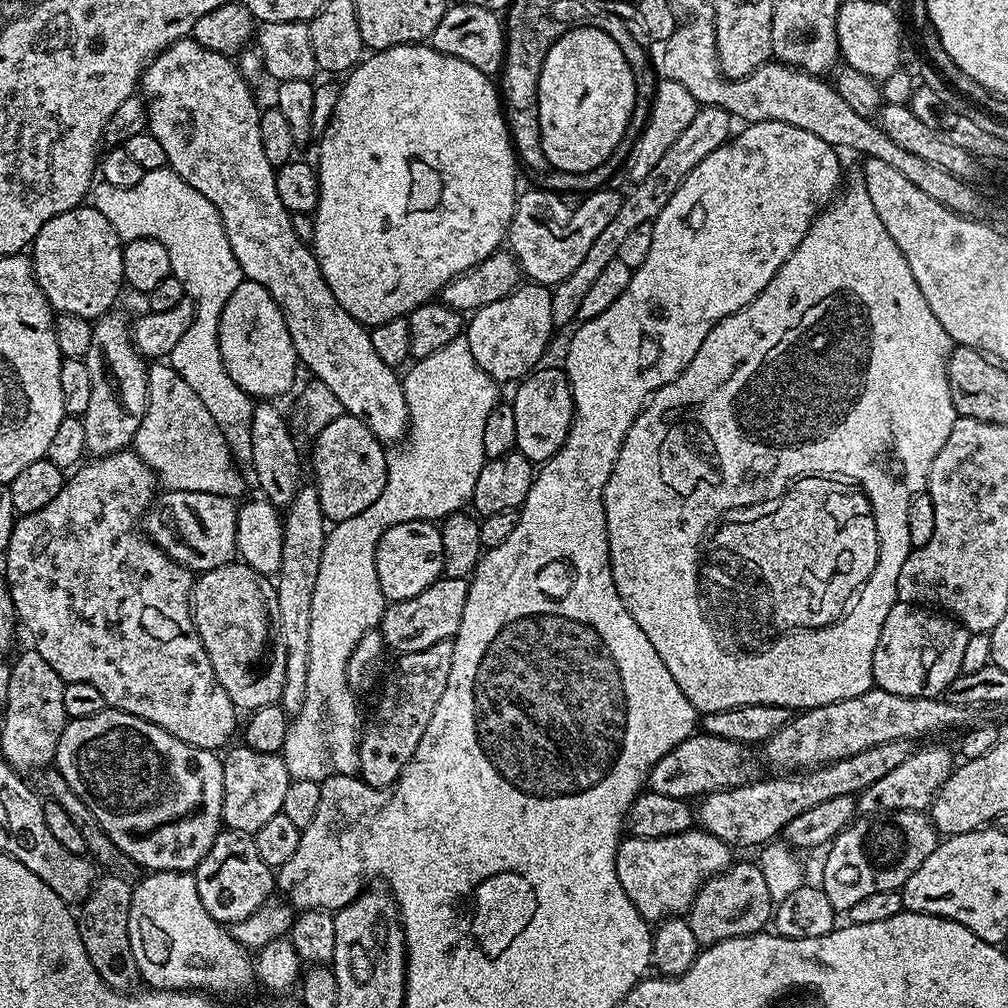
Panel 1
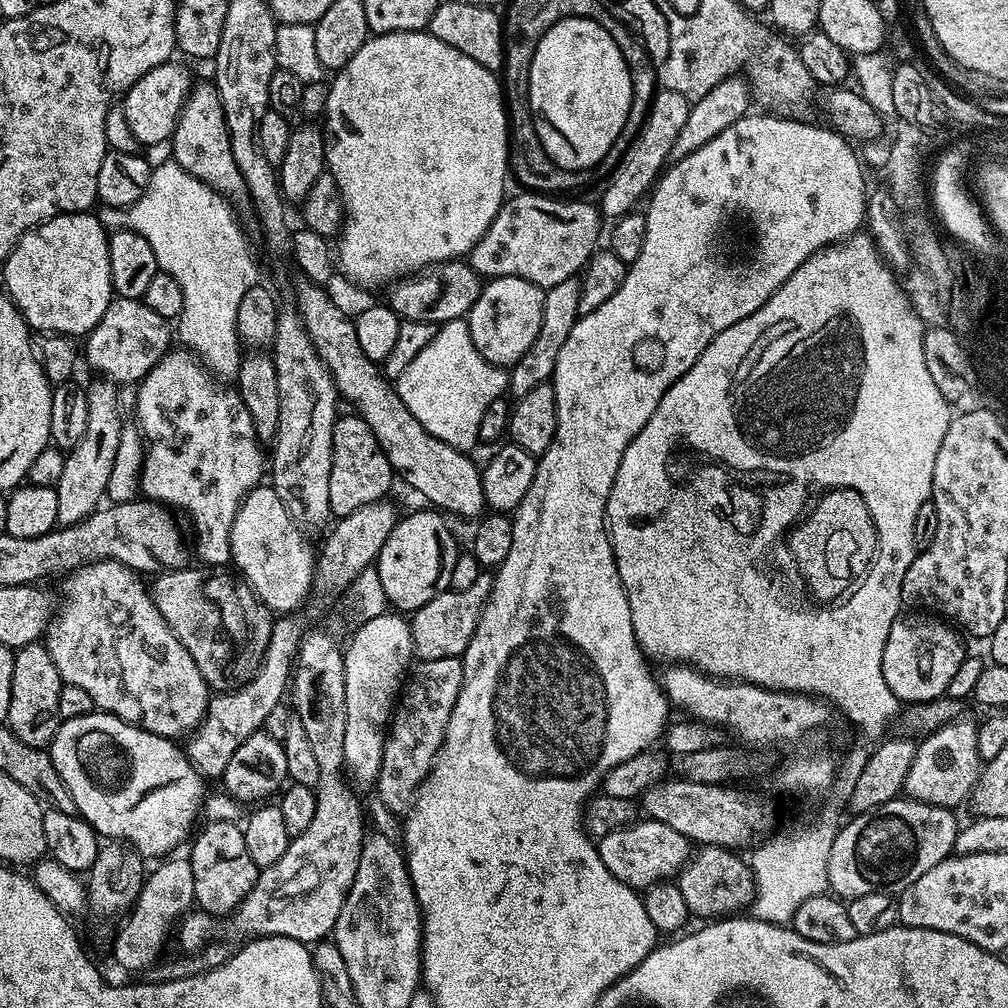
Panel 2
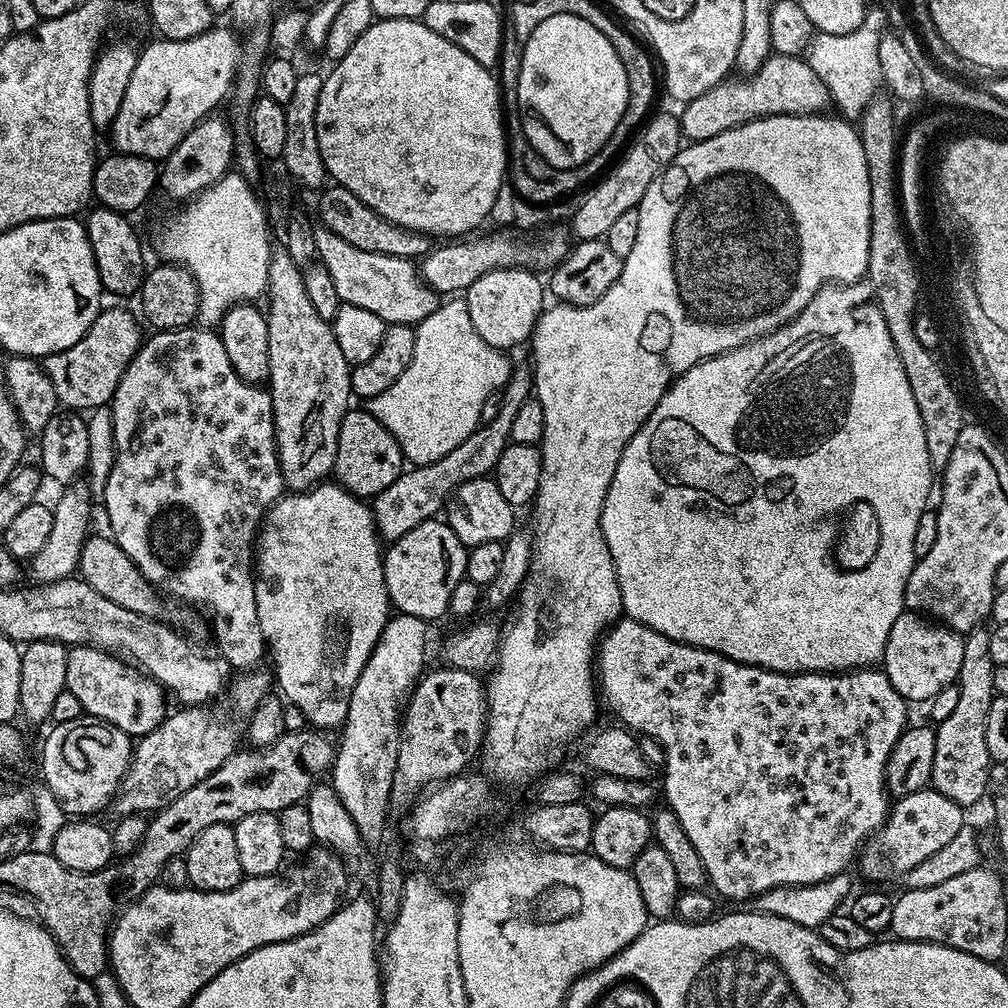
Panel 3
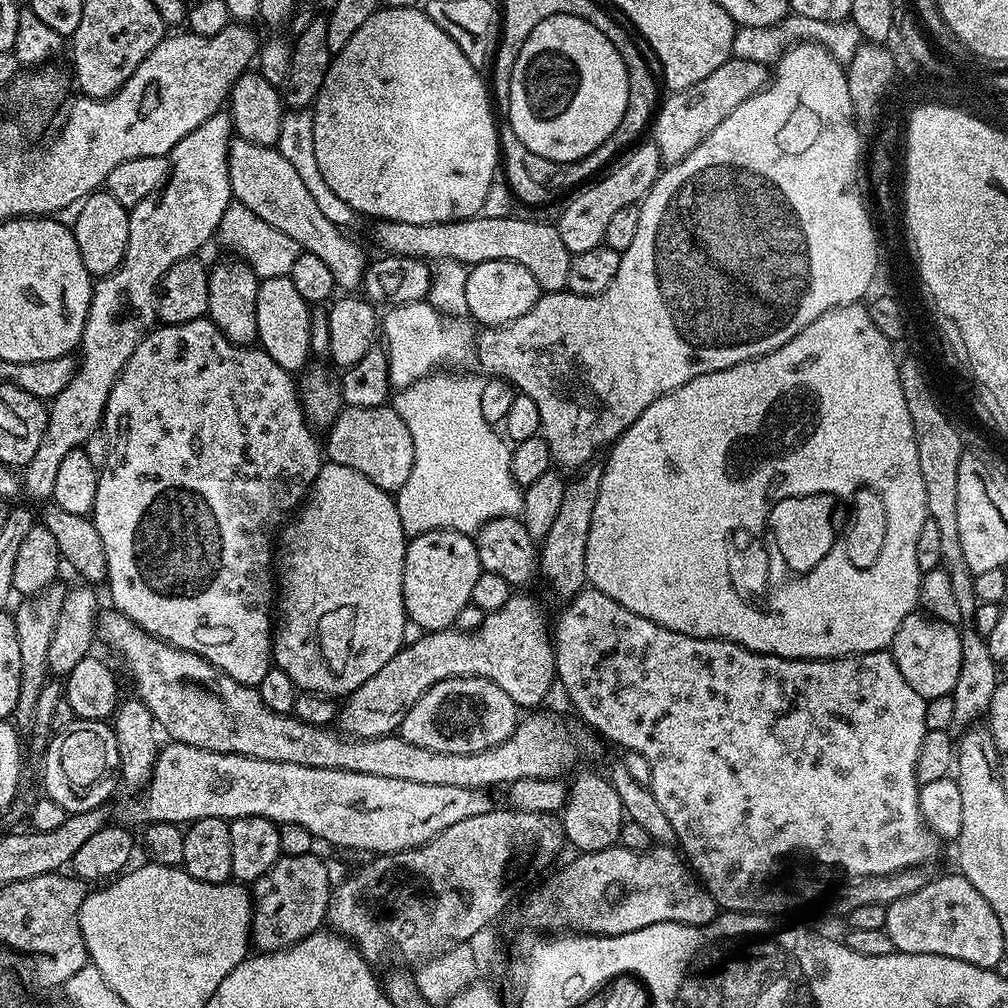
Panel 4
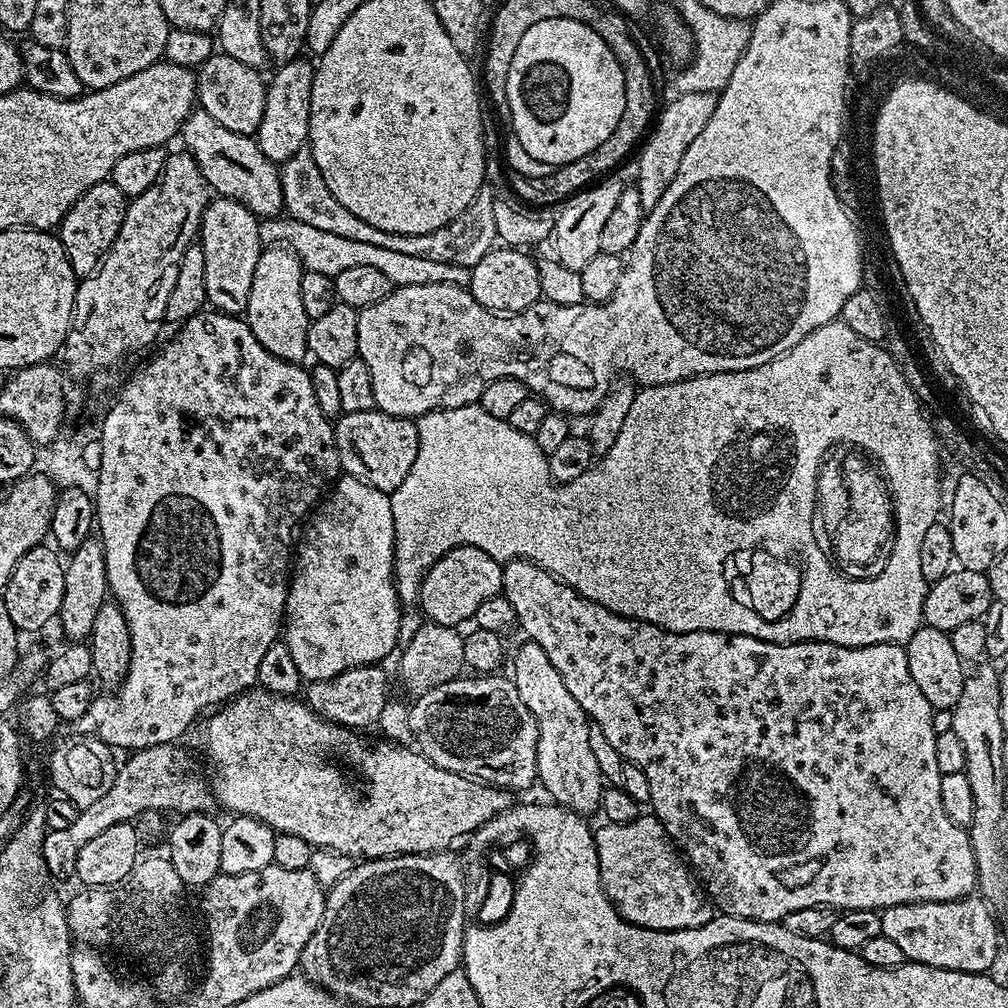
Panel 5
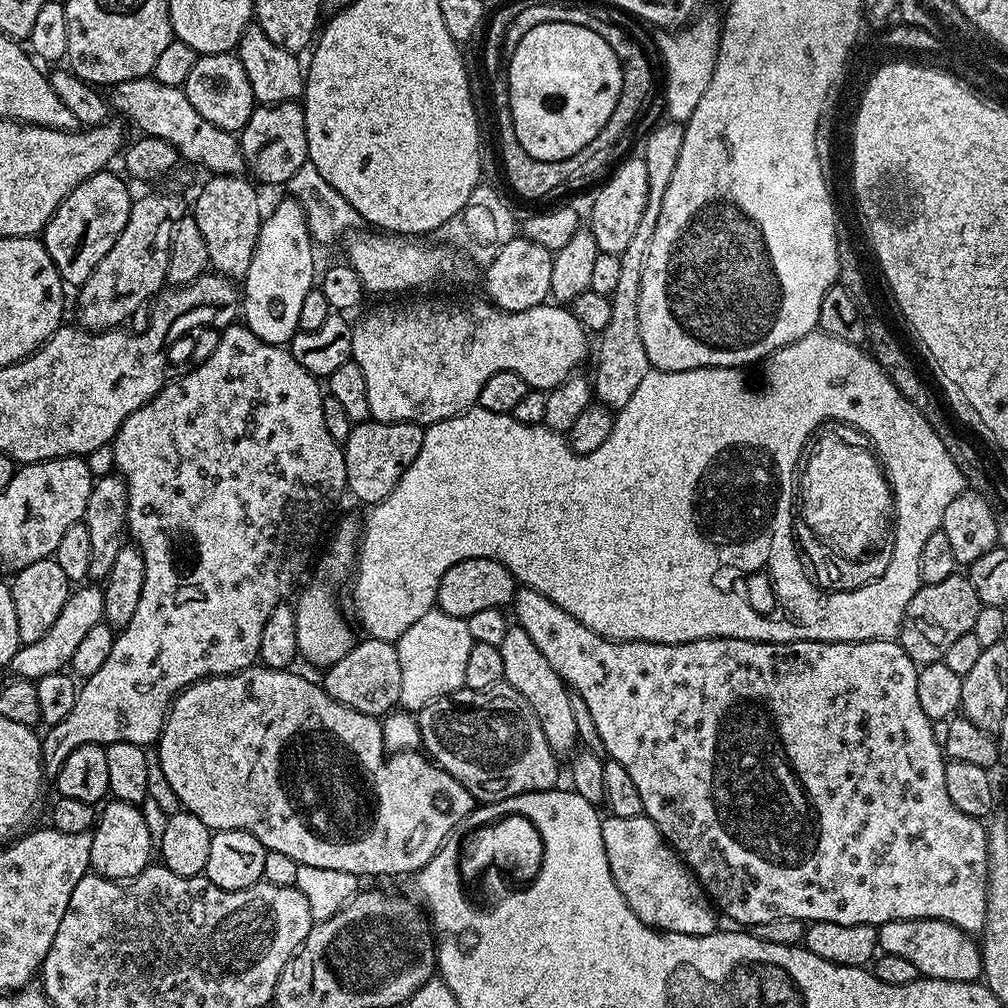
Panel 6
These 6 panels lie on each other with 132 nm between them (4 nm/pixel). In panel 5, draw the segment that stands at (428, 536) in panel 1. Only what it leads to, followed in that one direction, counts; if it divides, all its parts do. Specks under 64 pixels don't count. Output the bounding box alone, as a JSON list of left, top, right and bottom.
[418,544,504,628]

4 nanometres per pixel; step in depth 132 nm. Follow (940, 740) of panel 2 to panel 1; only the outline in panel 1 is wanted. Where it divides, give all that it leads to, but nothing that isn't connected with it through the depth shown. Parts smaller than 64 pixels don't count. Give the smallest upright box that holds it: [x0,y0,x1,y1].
[859,744,954,814]

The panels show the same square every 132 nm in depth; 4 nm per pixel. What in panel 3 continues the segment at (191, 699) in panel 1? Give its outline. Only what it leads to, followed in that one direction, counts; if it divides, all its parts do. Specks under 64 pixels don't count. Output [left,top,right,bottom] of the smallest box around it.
[64,646,166,738]

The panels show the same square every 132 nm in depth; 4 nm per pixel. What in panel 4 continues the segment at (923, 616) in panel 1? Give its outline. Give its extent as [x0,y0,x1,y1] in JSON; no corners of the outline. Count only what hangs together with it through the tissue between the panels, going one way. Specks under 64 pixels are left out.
[890,610,962,701]

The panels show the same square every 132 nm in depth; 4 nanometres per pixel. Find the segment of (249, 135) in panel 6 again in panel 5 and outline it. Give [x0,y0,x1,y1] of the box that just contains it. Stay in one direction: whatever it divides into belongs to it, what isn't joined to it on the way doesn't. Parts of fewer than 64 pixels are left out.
[255,58,316,165]

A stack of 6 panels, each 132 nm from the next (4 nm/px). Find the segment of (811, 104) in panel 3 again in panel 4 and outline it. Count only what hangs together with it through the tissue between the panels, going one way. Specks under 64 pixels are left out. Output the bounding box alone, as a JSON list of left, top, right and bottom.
[650,58,769,166]

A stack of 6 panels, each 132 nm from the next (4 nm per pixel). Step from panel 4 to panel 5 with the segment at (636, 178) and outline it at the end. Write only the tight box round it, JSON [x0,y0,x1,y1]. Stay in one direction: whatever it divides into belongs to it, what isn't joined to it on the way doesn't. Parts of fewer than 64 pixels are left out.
[550,174,625,273]

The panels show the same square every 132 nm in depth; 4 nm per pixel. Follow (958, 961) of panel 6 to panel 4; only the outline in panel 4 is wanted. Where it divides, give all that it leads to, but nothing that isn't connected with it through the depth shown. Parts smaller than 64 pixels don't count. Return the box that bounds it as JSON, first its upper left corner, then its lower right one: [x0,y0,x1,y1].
[883,874,1006,969]

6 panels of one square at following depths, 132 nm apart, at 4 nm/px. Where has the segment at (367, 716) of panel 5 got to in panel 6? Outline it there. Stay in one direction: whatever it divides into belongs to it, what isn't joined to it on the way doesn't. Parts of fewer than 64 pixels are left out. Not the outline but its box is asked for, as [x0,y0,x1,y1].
[323,638,401,718]

